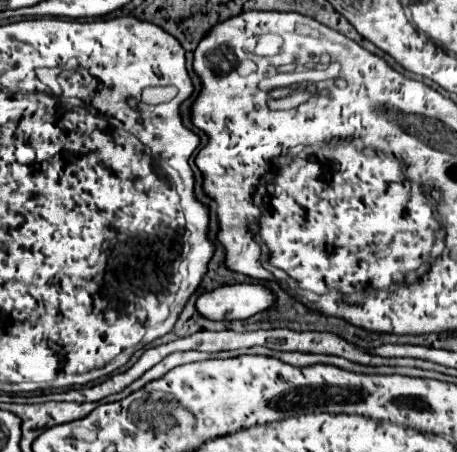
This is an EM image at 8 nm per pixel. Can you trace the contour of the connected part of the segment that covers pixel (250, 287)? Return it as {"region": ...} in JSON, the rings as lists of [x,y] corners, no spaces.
{"region":[[[260,283],[224,285],[196,299],[196,311],[212,321],[248,319],[272,305],[274,295]]]}

